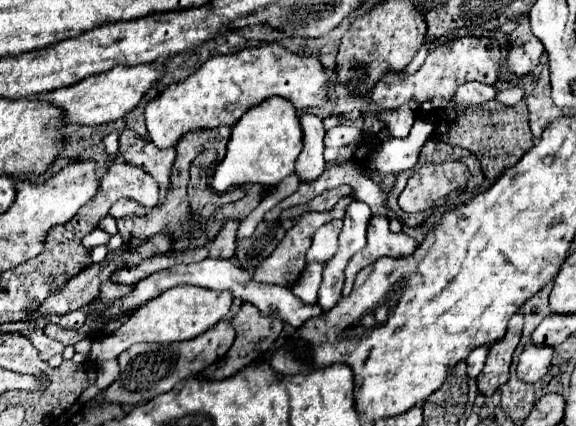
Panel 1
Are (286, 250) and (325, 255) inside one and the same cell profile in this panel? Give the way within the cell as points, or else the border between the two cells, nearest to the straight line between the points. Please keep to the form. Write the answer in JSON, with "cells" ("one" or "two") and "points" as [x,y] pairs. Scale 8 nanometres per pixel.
{"cells":"two","points":[[307,261],[307,253],[309,252],[310,246],[312,245],[313,237],[316,235],[316,232],[324,224],[327,224],[332,220],[343,219]]}

